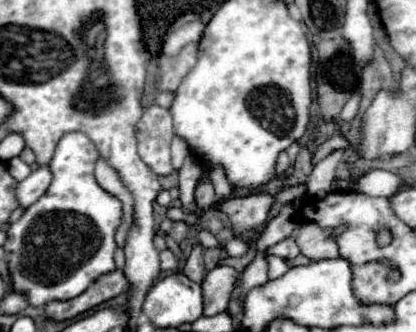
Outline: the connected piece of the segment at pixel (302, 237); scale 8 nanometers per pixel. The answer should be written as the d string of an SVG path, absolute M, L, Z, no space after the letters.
M301 223L301 229L293 231L293 239L297 241L301 253L309 259L329 259L339 255L337 235L347 231L345 225L339 227L317 227L317 223Z

